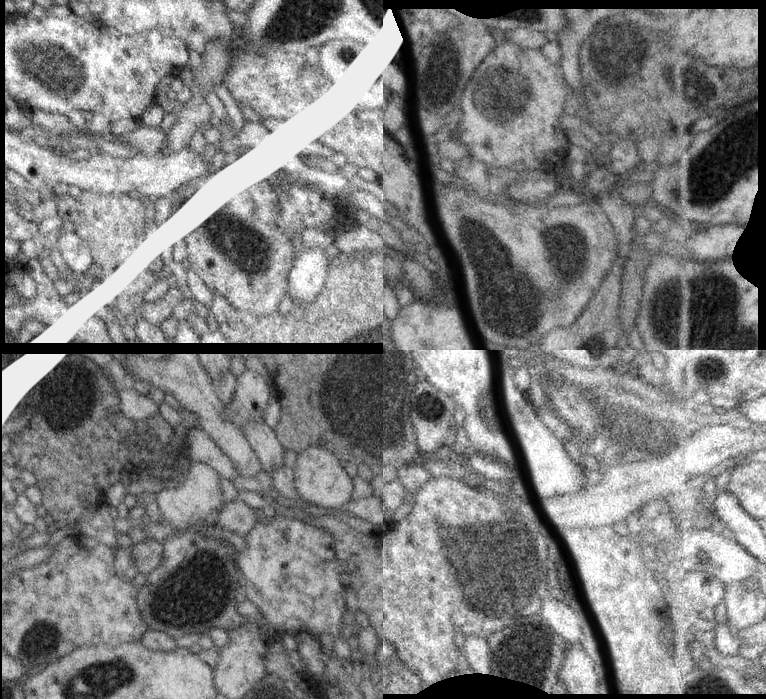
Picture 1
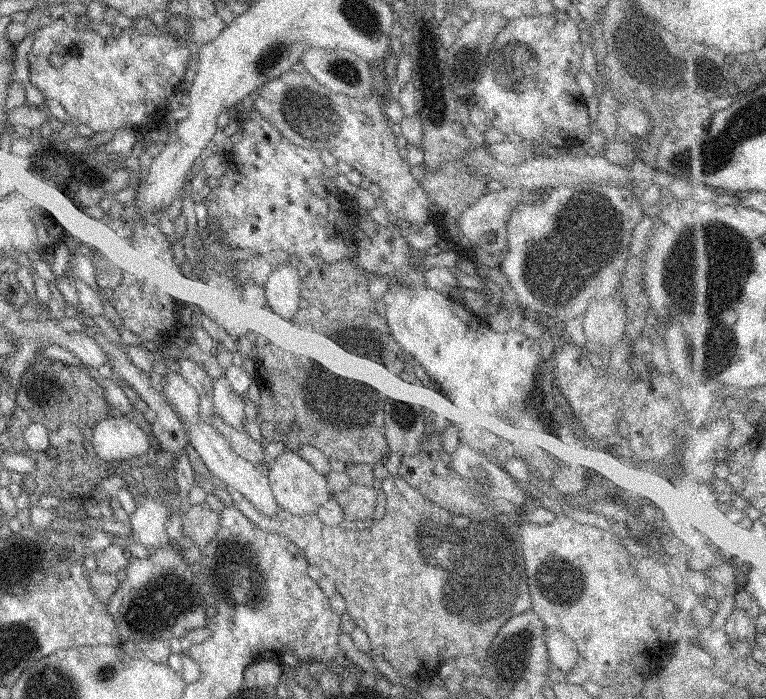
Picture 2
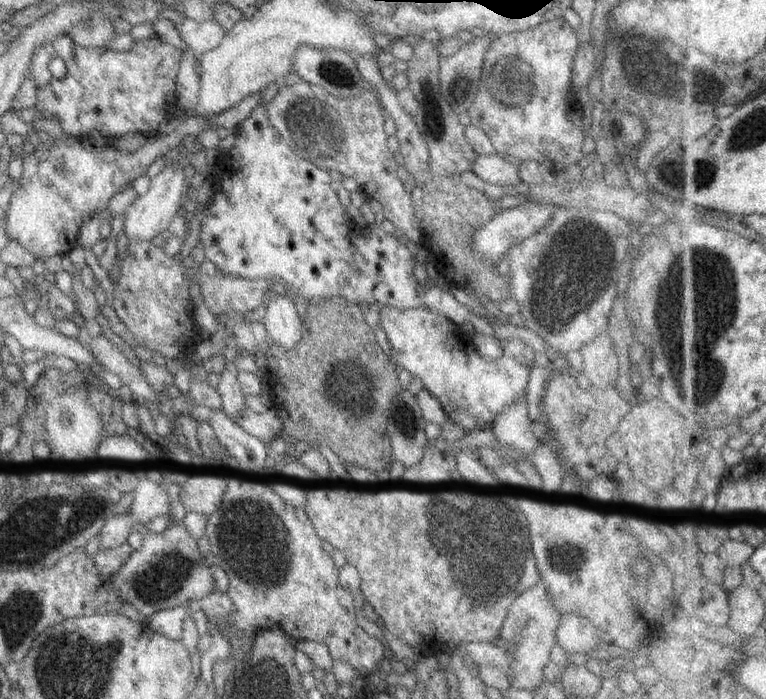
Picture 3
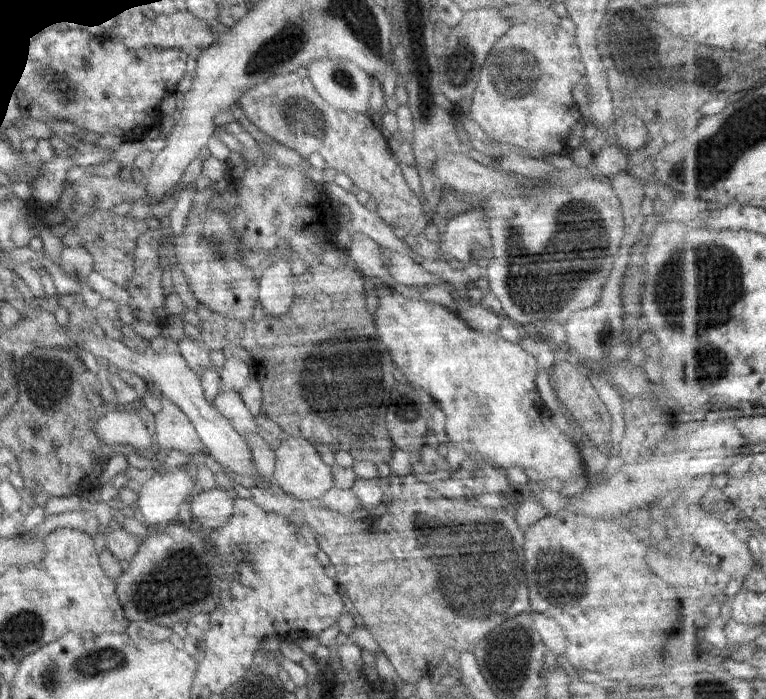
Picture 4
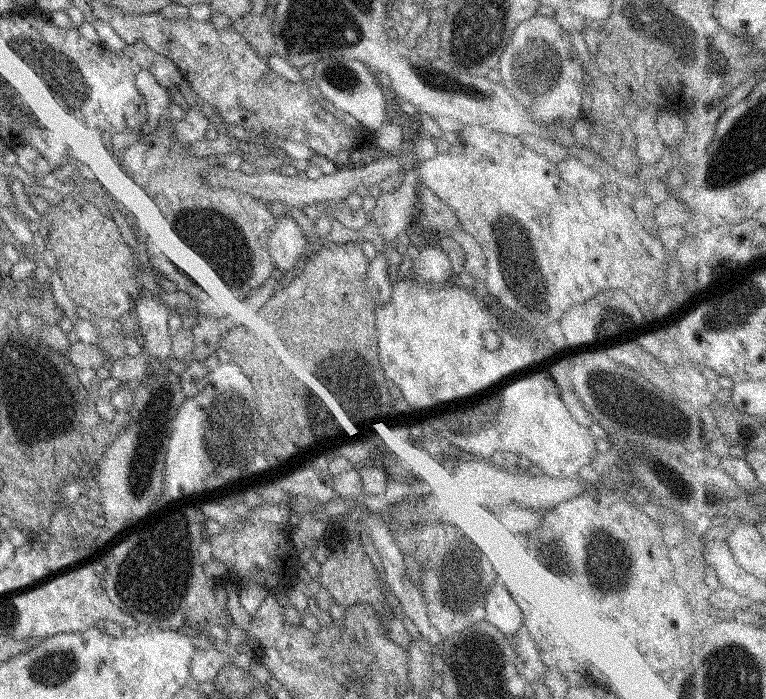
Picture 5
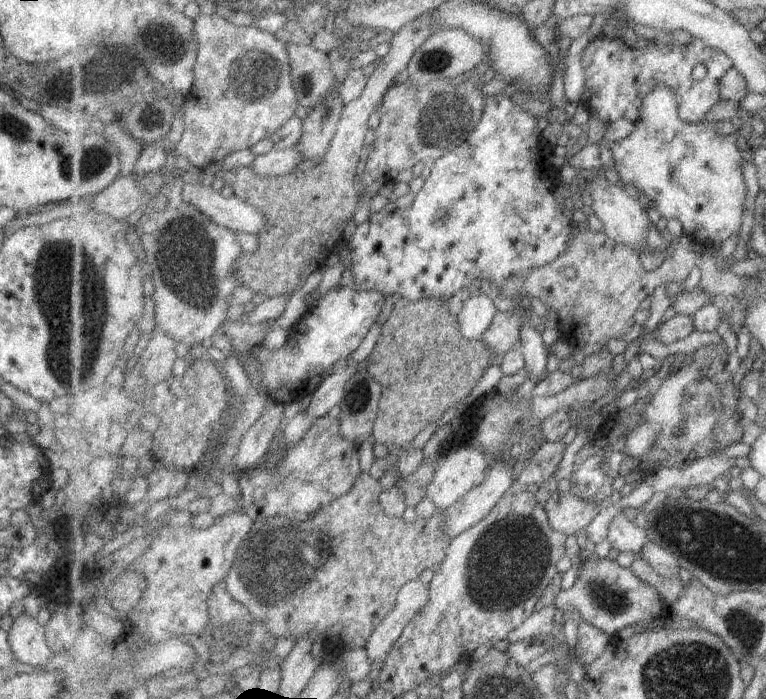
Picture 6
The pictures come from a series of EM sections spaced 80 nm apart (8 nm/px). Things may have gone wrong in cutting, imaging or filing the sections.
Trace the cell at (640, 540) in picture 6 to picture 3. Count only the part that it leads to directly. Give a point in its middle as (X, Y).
(150, 500)

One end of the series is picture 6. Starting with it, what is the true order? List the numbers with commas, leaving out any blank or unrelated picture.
6, 3, 2, 4, 1, 5

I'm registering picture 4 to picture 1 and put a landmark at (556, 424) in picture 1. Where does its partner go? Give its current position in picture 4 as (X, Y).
(568, 419)

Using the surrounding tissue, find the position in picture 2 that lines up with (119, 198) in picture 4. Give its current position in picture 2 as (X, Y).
(123, 191)

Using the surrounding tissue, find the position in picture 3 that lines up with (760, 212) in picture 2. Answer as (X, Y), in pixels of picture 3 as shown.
(750, 238)

